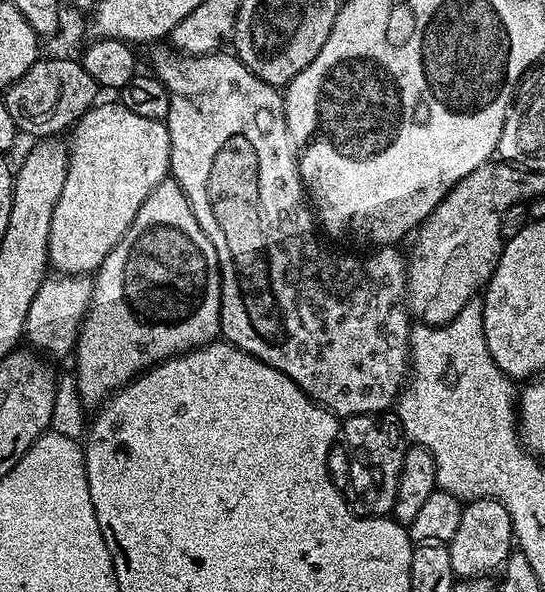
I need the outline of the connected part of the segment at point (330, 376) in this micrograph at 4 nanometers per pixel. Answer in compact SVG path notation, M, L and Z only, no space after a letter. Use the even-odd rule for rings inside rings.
M166 49L166 51L157 51L154 53L153 67L151 67L152 74L156 75L159 81L163 81L163 85L168 89L169 96L171 97L171 109L169 110L169 115L163 120L165 128L169 130L169 136L171 137L169 175L183 189L183 193L191 205L191 213L195 213L195 221L199 221L199 229L204 229L204 227L209 229L209 227L211 227L211 205L209 205L209 199L211 199L211 197L213 197L217 191L211 191L211 189L215 189L215 185L209 185L209 183L211 183L211 179L213 179L215 175L223 175L223 173L225 173L225 175L227 175L227 173L229 173L229 175L245 175L245 177L249 177L249 181L247 181L247 183L249 183L249 191L253 191L253 189L255 189L255 193L253 193L251 197L255 197L255 201L253 201L253 209L257 209L257 211L253 211L253 215L257 213L257 221L255 221L255 223L257 223L257 229L263 229L263 231L261 231L261 233L259 233L259 231L255 231L255 237L257 237L257 239L255 239L255 241L251 241L251 257L245 257L245 259L247 259L247 267L241 267L241 273L245 275L245 279L251 279L251 281L247 281L247 283L249 283L249 285L247 285L247 295L245 295L245 293L241 293L241 289L235 289L233 281L221 283L220 334L223 336L224 342L232 343L234 347L243 349L247 352L247 354L255 356L255 358L257 358L259 361L263 361L275 369L279 369L279 373L283 373L287 377L291 377L291 381L295 381L295 385L299 385L301 388L303 388L303 390L309 394L310 399L312 399L314 403L317 403L320 407L325 407L338 417L348 417L351 415L375 415L378 413L388 412L390 408L396 404L397 397L400 395L402 387L405 386L407 376L411 370L411 364L409 361L409 329L411 326L411 312L407 306L407 292L405 289L405 269L407 266L406 256L404 254L400 255L400 253L397 252L398 248L393 245L388 247L377 247L376 250L374 250L374 255L340 255L339 252L332 251L331 248L324 247L324 245L321 244L322 236L319 234L319 224L315 218L315 211L306 196L305 184L301 182L301 174L297 169L299 147L298 144L293 142L292 137L289 136L289 130L287 129L287 117L285 116L285 101L282 92L269 83L259 81L259 77L255 77L255 73L251 73L251 69L247 69L247 65L243 65L241 60L237 58L236 54L225 54L226 53L214 53L211 55L183 55L172 49ZM225 165L231 165L231 171L213 171L213 169L225 169Z

